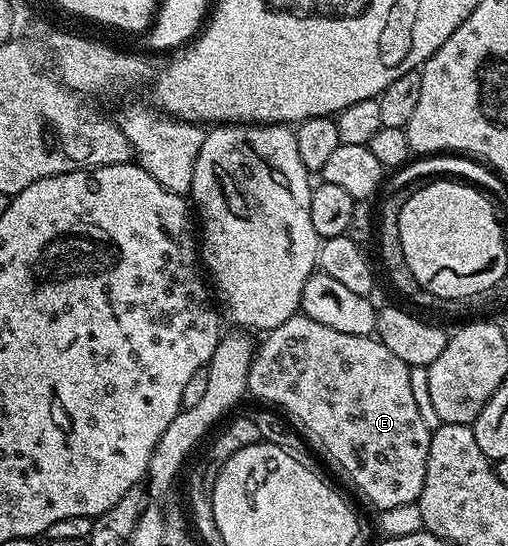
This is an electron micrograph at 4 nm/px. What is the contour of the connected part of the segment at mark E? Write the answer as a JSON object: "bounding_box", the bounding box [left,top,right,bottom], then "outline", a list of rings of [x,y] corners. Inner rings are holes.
{"bounding_box":[248,314,433,510],"outline":[[[304,314],[287,318],[287,322],[283,322],[283,326],[272,328],[262,340],[265,341],[262,344],[260,341],[259,347],[253,353],[253,361],[249,367],[248,395],[254,396],[257,400],[266,400],[269,403],[266,405],[284,413],[303,433],[303,439],[310,449],[316,455],[318,452],[333,467],[335,475],[342,476],[349,484],[354,484],[374,504],[374,509],[380,510],[391,506],[416,504],[423,490],[423,478],[427,478],[427,450],[431,446],[433,434],[427,426],[427,422],[423,422],[423,417],[419,415],[419,405],[415,403],[415,397],[413,397],[411,374],[409,373],[410,365],[405,364],[403,358],[391,354],[391,350],[387,350],[387,346],[383,346],[383,342],[373,336],[339,334],[339,330],[331,330],[327,326],[323,326],[323,322],[315,322]]]}

